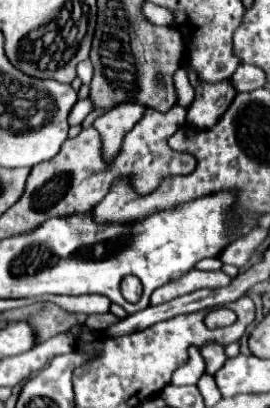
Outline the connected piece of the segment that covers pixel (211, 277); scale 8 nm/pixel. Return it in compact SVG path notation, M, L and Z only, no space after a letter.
M191 270L183 278L165 284L163 288L157 288L151 294L151 306L155 304L165 304L177 296L201 290L201 288L223 288L231 284L231 276L227 276L223 270L217 272L201 272L201 270Z

